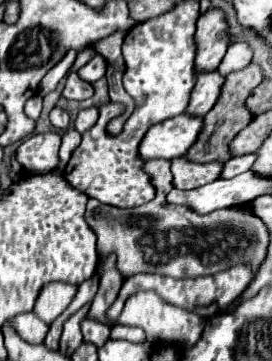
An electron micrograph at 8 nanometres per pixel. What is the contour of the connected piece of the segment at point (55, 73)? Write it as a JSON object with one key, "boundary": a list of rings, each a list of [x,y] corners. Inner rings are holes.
{"boundary":[[[68,51],[68,53],[64,55],[64,59],[62,59],[56,67],[52,67],[52,69],[46,73],[46,77],[42,79],[42,83],[40,83],[40,93],[42,93],[42,95],[48,95],[48,93],[58,85],[58,81],[70,71],[70,67],[74,65],[74,61],[76,61],[76,51]]]}

